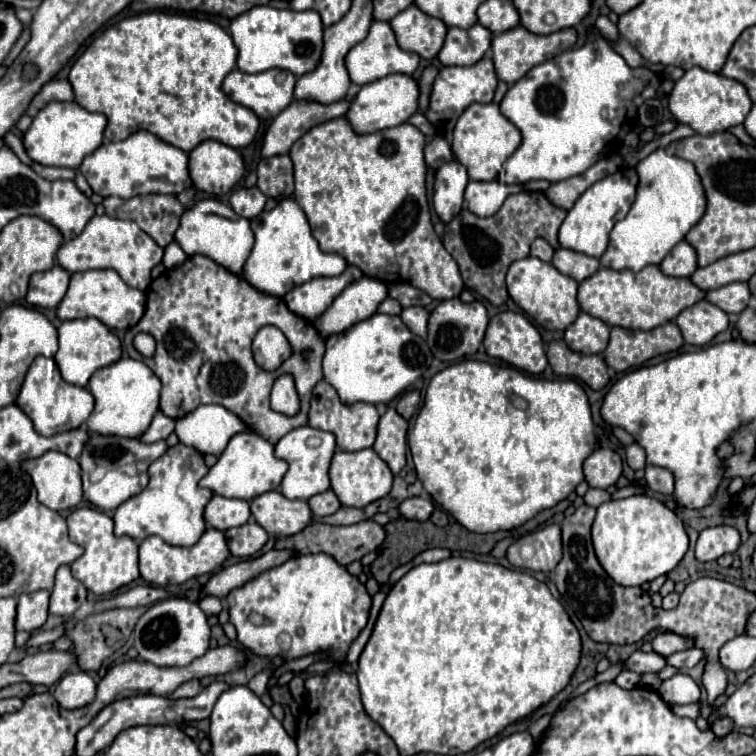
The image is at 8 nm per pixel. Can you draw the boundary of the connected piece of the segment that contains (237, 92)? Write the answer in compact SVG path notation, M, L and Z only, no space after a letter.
M236 68L224 78L222 90L234 102L254 110L258 118L266 120L266 118L278 116L294 100L294 86L296 86L296 76L292 76L292 72L280 70L280 68L272 68L272 70L266 70L266 72L258 72L258 74L246 74L246 72L240 72Z

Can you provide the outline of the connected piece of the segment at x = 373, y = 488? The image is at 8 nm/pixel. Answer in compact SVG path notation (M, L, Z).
M364 448L358 452L338 450L330 464L330 482L332 482L332 490L338 496L338 500L342 502L342 506L364 508L366 504L384 498L392 490L394 476L392 476L392 470L388 468L388 464L384 464L384 460L380 460L380 456L372 448Z

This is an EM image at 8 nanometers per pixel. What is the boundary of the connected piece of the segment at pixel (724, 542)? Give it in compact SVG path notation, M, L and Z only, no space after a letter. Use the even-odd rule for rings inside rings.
M730 526L706 528L700 532L698 542L696 542L696 560L712 562L712 560L718 560L726 552L734 554L738 550L738 546L740 546L738 530L734 530Z

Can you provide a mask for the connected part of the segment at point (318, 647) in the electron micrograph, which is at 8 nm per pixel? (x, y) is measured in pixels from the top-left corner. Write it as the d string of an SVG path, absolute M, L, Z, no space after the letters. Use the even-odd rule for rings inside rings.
M324 552L296 556L268 572L262 572L256 580L248 580L244 588L234 588L226 596L226 602L230 622L238 630L238 642L248 652L272 660L280 656L278 636L288 634L290 660L326 652L328 658L340 666L346 662L350 644L368 624L372 608L372 596L366 586L352 576L346 566L336 564L332 556L324 556ZM252 612L264 616L266 624L256 626L250 620ZM298 630L302 630L302 634L298 634Z

